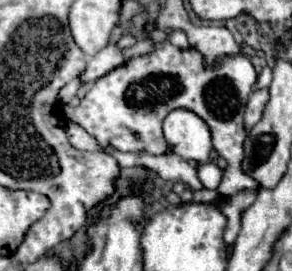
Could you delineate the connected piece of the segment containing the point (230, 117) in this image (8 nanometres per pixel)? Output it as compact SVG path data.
M161 42L147 56L133 58L109 74L101 76L91 90L81 98L79 106L65 106L65 118L83 126L91 136L103 146L115 146L123 152L149 152L161 155L168 151L168 144L162 132L163 118L173 108L187 108L197 112L211 128L213 148L223 156L229 166L225 168L223 180L217 191L222 197L232 197L239 190L251 188L259 190L251 176L243 174L243 112L247 98L255 86L257 74L253 64L237 54L233 58L223 58L217 68L207 68L201 64L201 56L195 50L181 52L169 42Z

